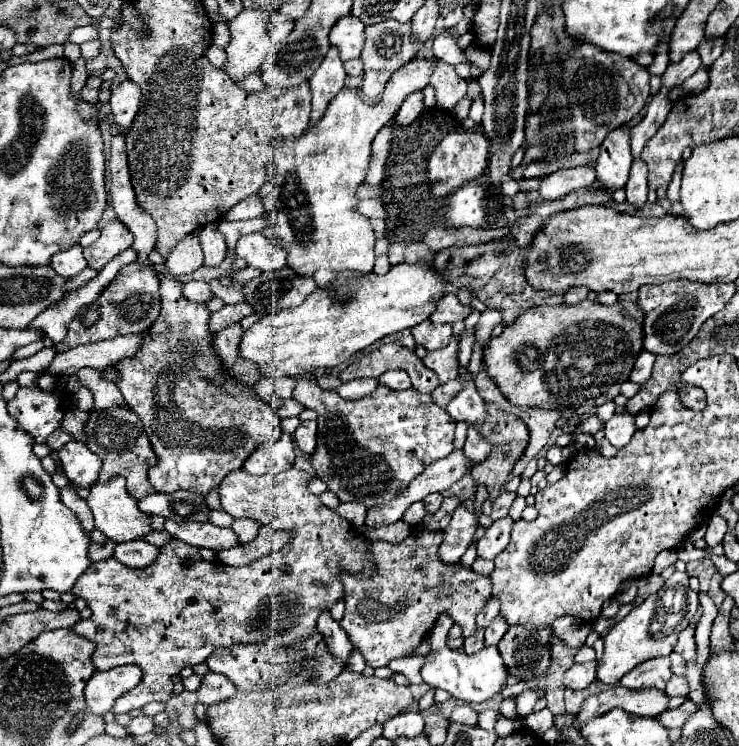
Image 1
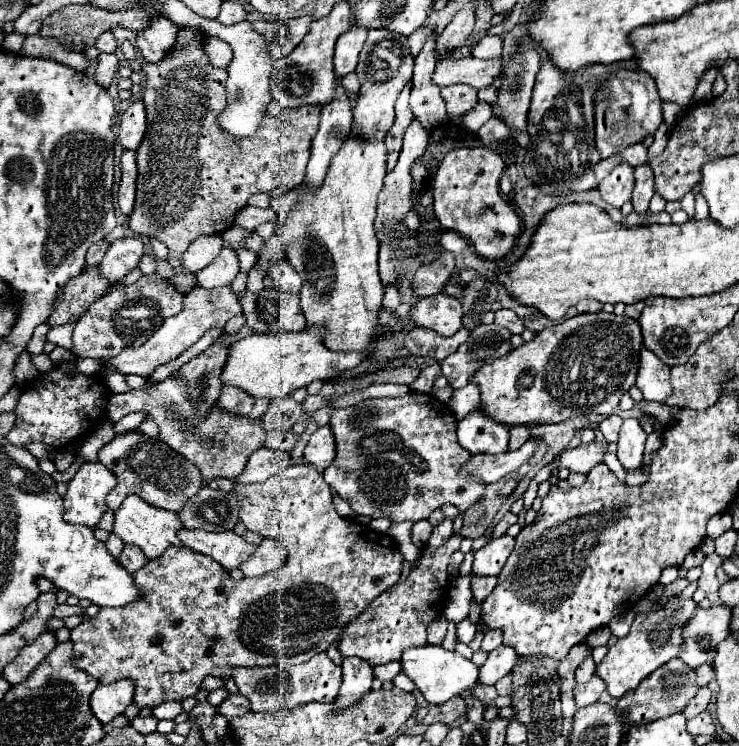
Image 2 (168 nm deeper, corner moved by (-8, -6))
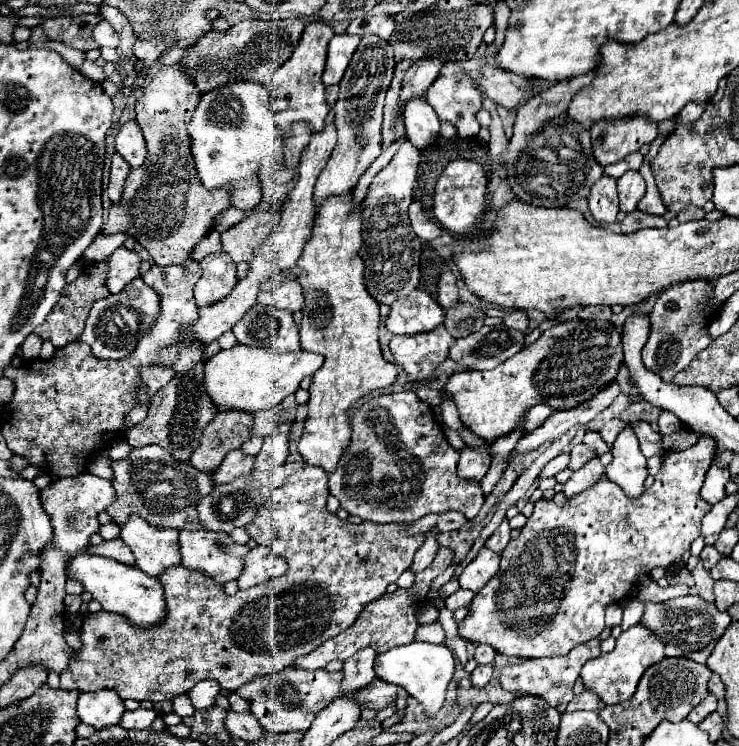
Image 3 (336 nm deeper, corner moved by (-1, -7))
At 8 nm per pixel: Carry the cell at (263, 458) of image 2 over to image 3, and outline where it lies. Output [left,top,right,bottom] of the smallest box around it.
[214,449,254,483]

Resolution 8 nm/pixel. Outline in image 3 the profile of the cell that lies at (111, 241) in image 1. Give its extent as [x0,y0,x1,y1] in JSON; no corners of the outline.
[106,247,140,293]

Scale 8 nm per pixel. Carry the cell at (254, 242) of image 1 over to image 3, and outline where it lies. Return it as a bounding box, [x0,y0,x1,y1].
[272,279,304,311]

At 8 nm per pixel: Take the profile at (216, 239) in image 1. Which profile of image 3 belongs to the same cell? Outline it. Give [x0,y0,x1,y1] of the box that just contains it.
[194,253,236,307]

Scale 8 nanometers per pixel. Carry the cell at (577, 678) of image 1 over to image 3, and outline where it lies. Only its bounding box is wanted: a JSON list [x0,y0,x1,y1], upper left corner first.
[566,689,598,711]

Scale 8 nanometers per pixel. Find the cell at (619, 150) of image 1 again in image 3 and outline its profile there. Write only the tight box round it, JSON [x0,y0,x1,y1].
[588,175,618,223]

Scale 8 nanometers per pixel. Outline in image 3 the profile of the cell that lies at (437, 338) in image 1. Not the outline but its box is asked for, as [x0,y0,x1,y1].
[390,325,456,381]

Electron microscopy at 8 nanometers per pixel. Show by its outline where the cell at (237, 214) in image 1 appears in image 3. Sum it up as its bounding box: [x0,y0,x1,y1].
[188,81,282,211]

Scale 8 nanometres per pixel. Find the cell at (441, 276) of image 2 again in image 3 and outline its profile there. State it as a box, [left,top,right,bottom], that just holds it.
[438,271,458,309]

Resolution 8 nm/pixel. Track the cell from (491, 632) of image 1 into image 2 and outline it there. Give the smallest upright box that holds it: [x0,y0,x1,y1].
[479,646,517,684]

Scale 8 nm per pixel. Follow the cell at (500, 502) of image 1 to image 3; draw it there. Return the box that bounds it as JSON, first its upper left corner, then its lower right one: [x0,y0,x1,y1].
[486,519,510,553]

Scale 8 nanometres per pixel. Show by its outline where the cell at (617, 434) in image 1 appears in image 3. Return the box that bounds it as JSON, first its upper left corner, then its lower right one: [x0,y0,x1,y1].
[606,425,648,497]

